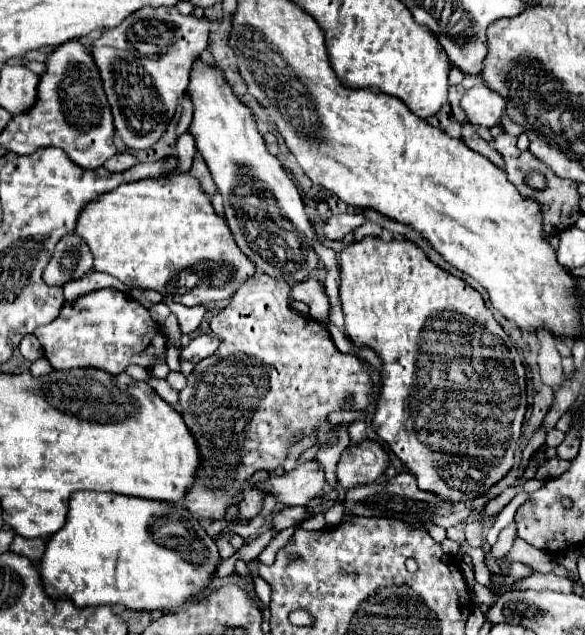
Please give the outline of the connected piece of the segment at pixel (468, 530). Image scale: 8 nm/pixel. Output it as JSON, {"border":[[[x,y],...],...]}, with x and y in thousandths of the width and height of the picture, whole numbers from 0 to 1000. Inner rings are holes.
{"border":[[[821,820],[800,824],[793,830],[793,839],[797,839],[797,852],[800,852],[803,861],[821,861],[824,858],[824,824]]]}

